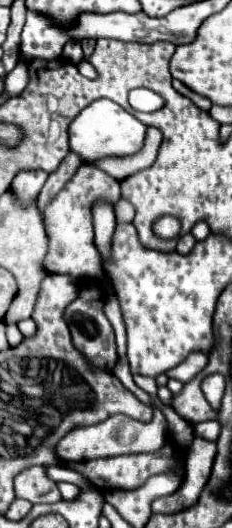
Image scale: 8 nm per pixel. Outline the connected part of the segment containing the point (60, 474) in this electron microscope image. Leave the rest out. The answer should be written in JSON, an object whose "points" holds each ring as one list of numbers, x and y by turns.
{"points":[[49,466,47,474,51,474,51,480,55,480,55,482,71,482,71,484,79,486,81,490,91,488,91,482,83,474,71,470,67,466]]}

